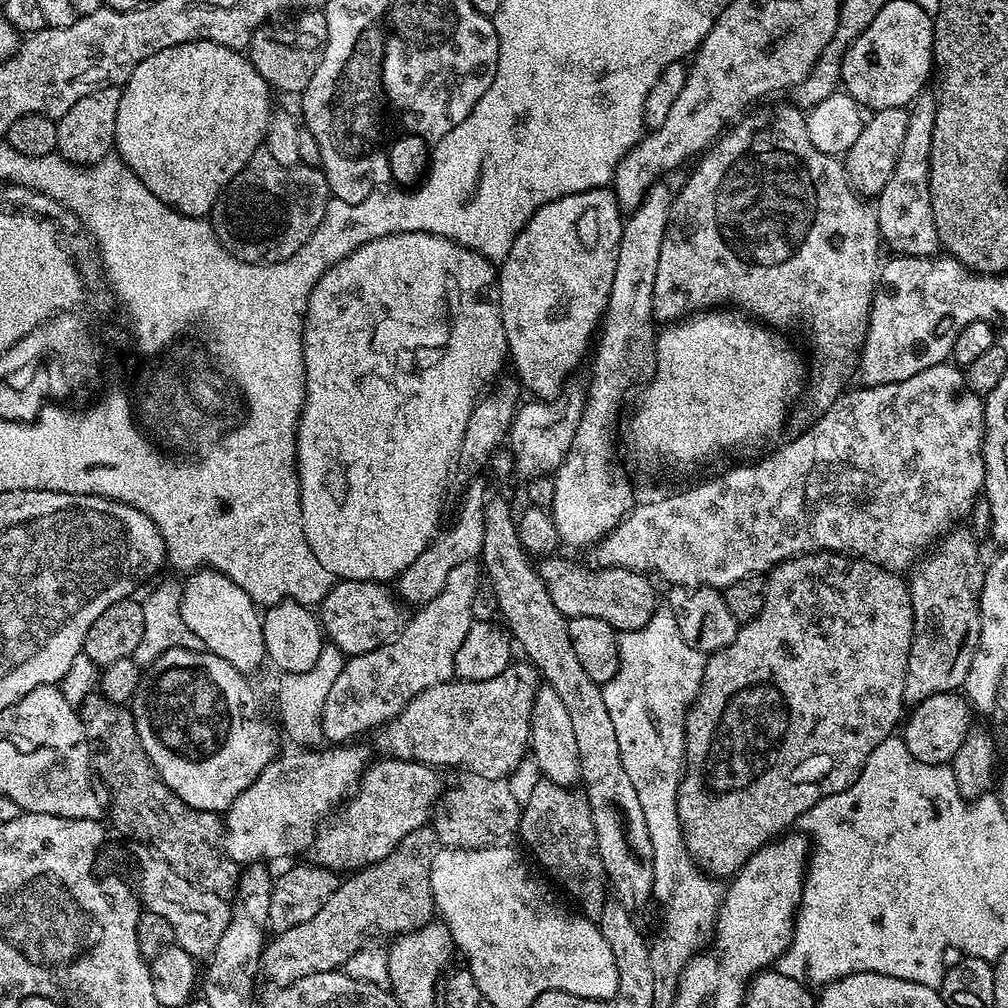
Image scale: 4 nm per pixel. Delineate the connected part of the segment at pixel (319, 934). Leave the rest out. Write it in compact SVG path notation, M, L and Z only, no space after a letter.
M430 826L410 830L410 834L402 838L400 847L389 856L353 871L349 875L352 876L349 880L341 879L337 883L336 892L330 894L330 898L326 898L322 910L318 910L318 914L314 914L310 922L302 922L302 926L277 932L265 943L260 958L259 975L262 978L264 976L265 982L273 984L276 990L287 990L299 985L302 978L315 972L334 972L343 969L352 955L377 939L375 936L392 938L431 921L434 916L434 905L430 886L430 866L437 847L436 832Z

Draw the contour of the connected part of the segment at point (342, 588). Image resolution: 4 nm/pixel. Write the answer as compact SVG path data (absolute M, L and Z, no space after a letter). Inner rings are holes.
M340 580L318 606L318 619L322 631L331 643L340 648L345 657L366 654L378 646L388 644L400 635L406 623L406 615L400 609L401 601L387 583L374 580Z

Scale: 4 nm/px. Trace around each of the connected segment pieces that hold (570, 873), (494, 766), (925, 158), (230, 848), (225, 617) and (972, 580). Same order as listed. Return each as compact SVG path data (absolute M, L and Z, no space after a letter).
M542 778L531 792L530 802L522 808L518 836L536 855L537 862L548 868L547 875L553 881L556 879L576 899L575 907L589 920L599 921L602 910L610 902L610 885L599 854L587 795L579 787Z
M523 663L518 666L516 664L515 667L509 666L504 672L496 677L486 678L485 681L453 678L446 684L422 690L422 694L413 698L393 720L375 733L376 744L384 751L381 753L387 754L393 760L413 760L429 766L445 764L451 770L478 772L495 780L509 777L530 748L532 707L538 687L537 669L531 663Z
M921 94L916 97L908 112L906 138L902 138L902 150L894 166L890 182L881 190L874 207L880 234L885 245L901 256L935 257L941 251L938 230L934 226L932 195L928 185L928 165L932 163L932 135L936 121L935 95Z
M352 746L292 750L294 752L281 760L280 757L273 759L228 807L222 820L224 855L238 866L246 866L251 862L280 860L303 848L305 851L315 839L320 815L347 790L348 783L350 788L365 767L366 760L348 747Z
M208 566L197 569L187 576L189 578L184 584L182 596L178 598L183 622L190 630L194 631L198 638L201 638L207 651L230 662L240 672L252 673L251 671L256 669L266 658L263 621L255 601L252 601L249 595L228 576L222 575L221 572Z
M971 527L956 528L929 556L924 556L912 572L908 593L912 596L912 645L904 679L904 703L921 704L939 692L956 692L974 662L974 650L980 637L980 591L984 585L985 561L980 561L980 548Z

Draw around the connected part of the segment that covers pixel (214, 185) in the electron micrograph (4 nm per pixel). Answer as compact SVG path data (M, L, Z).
M191 40L188 44L167 48L158 56L146 58L146 62L138 65L134 74L130 74L130 78L122 86L118 102L115 151L128 168L134 170L134 174L138 174L140 181L147 184L148 192L154 194L156 200L161 200L167 207L176 209L181 216L207 217L224 187L244 169L246 162L254 155L256 149L263 145L264 135L268 129L268 117L274 108L274 105L268 101L268 95L270 95L268 83L264 81L262 74L258 74L258 70L243 51L227 48L209 40Z

